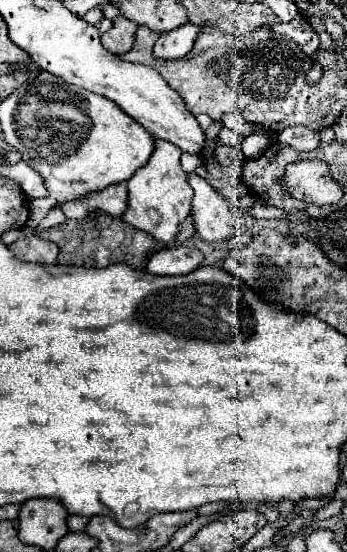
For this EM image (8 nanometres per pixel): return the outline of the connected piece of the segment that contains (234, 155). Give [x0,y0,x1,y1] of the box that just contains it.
[214,138,245,166]

